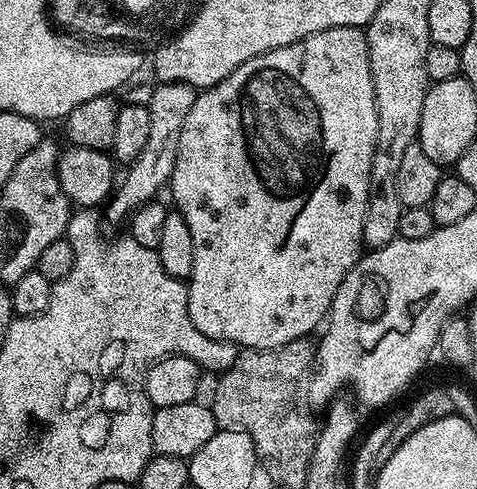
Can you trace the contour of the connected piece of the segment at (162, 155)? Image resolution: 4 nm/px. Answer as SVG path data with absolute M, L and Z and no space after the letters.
M163 82L151 94L151 102L146 103L149 112L149 140L145 143L145 148L141 150L141 156L133 163L130 163L127 179L114 191L110 199L107 214L111 218L126 219L137 207L144 206L145 203L152 201L159 189L166 187L171 180L173 164L177 160L177 144L181 140L181 128L185 128L185 116L189 116L189 108L193 108L195 103L196 87L186 86L184 82Z

